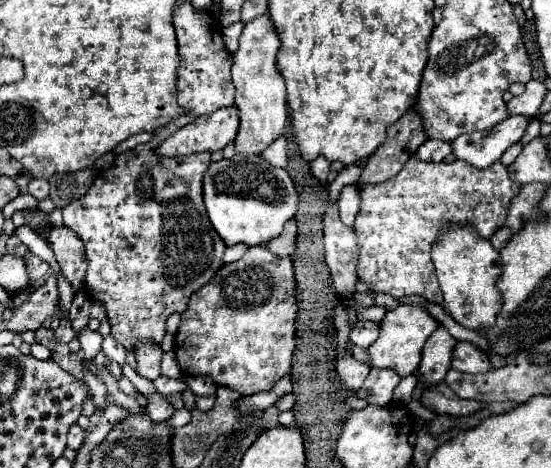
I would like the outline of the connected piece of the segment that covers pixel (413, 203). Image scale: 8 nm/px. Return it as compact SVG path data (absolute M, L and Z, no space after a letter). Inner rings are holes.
M411 156L411 158L405 162L403 170L401 170L395 178L389 178L387 182L381 182L379 186L363 186L363 190L359 192L359 194L361 194L361 212L359 212L359 216L355 218L355 224L353 224L355 230L357 230L357 234L359 234L359 246L361 246L357 276L359 276L361 280L365 280L373 292L387 292L387 294L391 294L393 298L405 298L405 296L417 294L417 296L429 300L431 304L441 304L443 294L441 294L441 290L439 290L439 286L437 286L437 278L435 278L435 270L433 270L433 262L431 262L431 246L433 246L433 242L437 242L439 236L443 236L443 226L447 226L447 224L473 226L475 232L477 232L481 238L487 238L487 240L489 240L499 228L505 226L505 218L507 218L507 214L509 214L511 200L519 194L519 188L521 188L521 184L517 184L517 182L513 182L513 180L509 178L507 168L505 168L501 162L495 162L495 166L487 168L487 170L475 170L473 166L467 166L467 162L459 162L459 160L455 160L455 162L451 162L451 164L445 164L445 162L431 164L431 162L419 160L417 156Z

